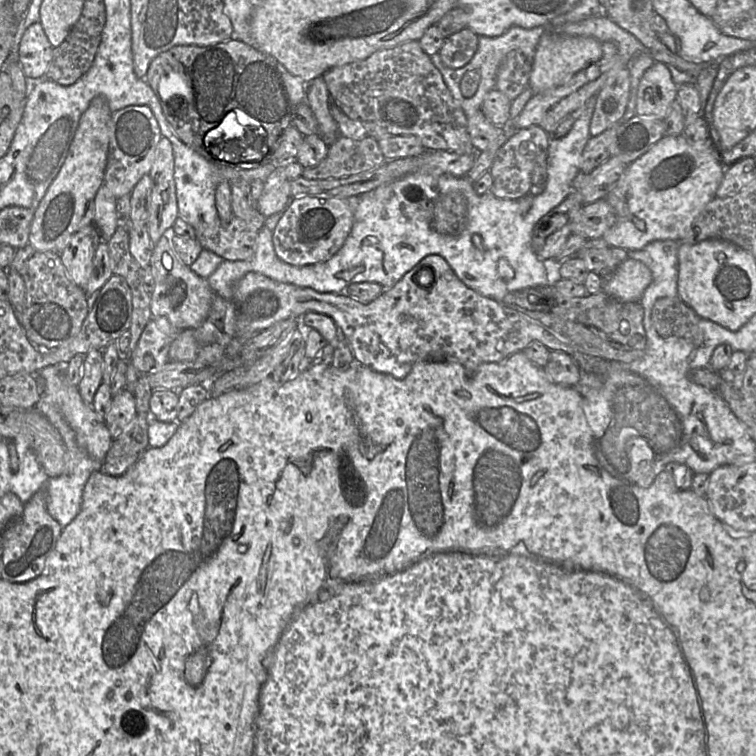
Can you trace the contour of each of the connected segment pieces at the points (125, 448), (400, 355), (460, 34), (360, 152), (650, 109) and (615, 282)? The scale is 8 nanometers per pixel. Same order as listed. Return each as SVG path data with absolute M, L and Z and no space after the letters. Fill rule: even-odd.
M139 374L134 388L136 416L125 430L113 439L100 468L102 473L113 477L124 475L150 448L148 425L153 418L150 411L152 392L148 375Z
M438 255L423 258L393 287L385 289L378 298L368 304L361 304L345 294L319 293L310 288L279 283L261 274L250 272L236 284L230 300L215 294L207 319L193 329L193 336L202 345L219 343L227 346L235 338L244 344L255 334L281 321L300 319L310 312L326 315L335 322L351 348L355 363L396 379L406 377L413 365L419 362L455 363L465 368L499 362L516 352L523 352L533 342L543 344L550 351L562 351L568 354L578 365L581 380L582 375L588 373L603 377L608 375L609 360L583 353L570 343L559 339L538 321L468 288L458 279L446 260Z
M468 27L446 37L438 52L443 64L451 69L465 66L477 51L478 37Z
M366 136L360 140L337 137L329 146L326 157L301 175L306 180L328 180L349 177L373 170L386 161L377 140Z
M656 62L644 73L637 92L636 113L664 119L677 98L678 85L664 63Z
M628 258L603 279L603 291L609 296L625 302L639 302L652 281L652 273L641 261Z

